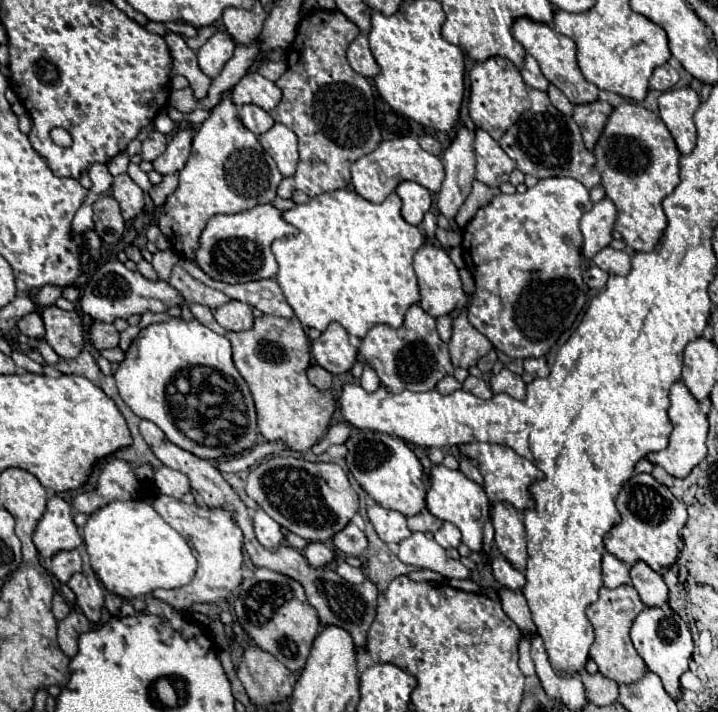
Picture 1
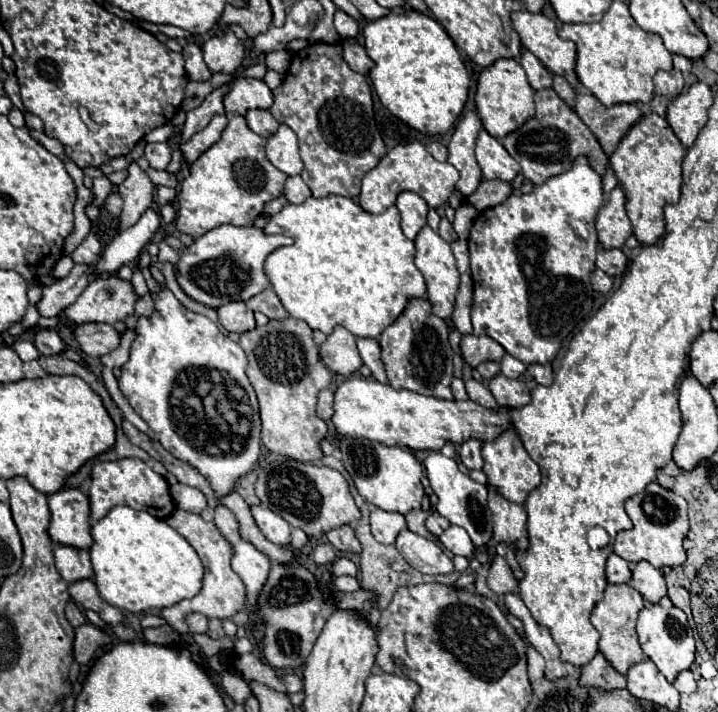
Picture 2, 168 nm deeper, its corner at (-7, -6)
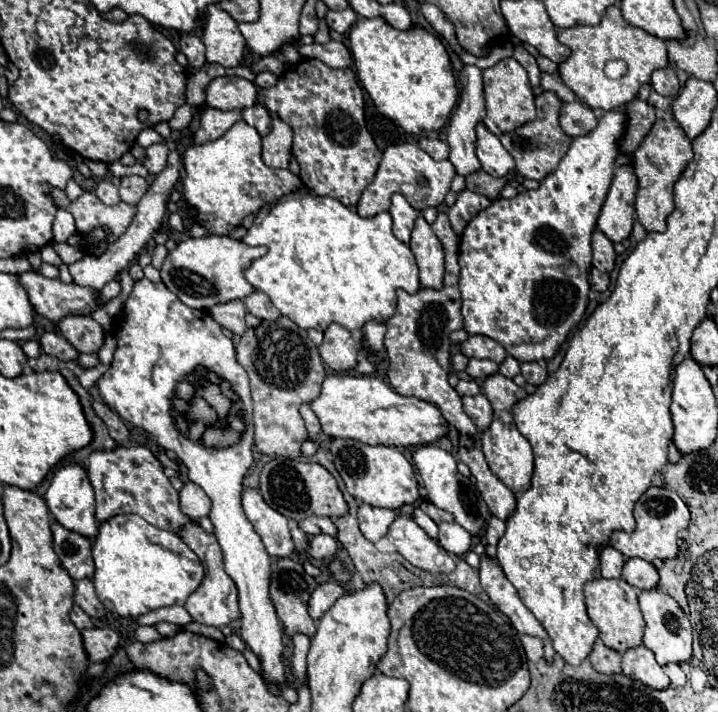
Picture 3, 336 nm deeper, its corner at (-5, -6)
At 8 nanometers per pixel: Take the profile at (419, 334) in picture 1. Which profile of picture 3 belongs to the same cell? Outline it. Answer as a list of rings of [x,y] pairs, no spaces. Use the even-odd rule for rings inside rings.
[[[439,213],[435,223],[431,225],[435,235],[439,237],[443,251],[445,251],[445,281],[443,289],[425,289],[421,287],[417,293],[407,293],[403,289],[397,291],[399,303],[395,315],[387,321],[387,333],[385,333],[385,349],[389,357],[389,383],[391,387],[407,397],[417,397],[421,401],[433,403],[439,407],[443,417],[457,427],[461,433],[459,443],[465,447],[471,447],[471,435],[477,433],[473,427],[473,421],[467,417],[467,413],[461,407],[459,393],[447,383],[449,375],[449,335],[457,329],[463,329],[463,315],[461,315],[461,295],[459,295],[459,265],[457,265],[457,245],[459,237],[455,235],[447,213]]]

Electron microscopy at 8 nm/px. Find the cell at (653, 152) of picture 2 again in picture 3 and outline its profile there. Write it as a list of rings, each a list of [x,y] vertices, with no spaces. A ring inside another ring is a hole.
[[[657,119],[655,125],[651,127],[649,135],[643,139],[639,149],[631,157],[619,155],[617,165],[631,163],[635,169],[635,175],[639,179],[635,211],[637,211],[637,221],[647,231],[665,231],[665,219],[673,211],[673,187],[691,159],[693,159],[691,139],[685,135],[685,131],[679,127],[679,123],[675,119],[671,119],[671,121]]]

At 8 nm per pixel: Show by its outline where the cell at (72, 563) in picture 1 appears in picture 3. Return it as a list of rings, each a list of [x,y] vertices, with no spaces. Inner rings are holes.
[[[57,521],[51,523],[51,531],[53,531],[55,553],[61,559],[63,567],[69,571],[69,575],[75,581],[93,577],[95,565],[93,565],[93,557],[91,557],[91,539],[65,529]]]

